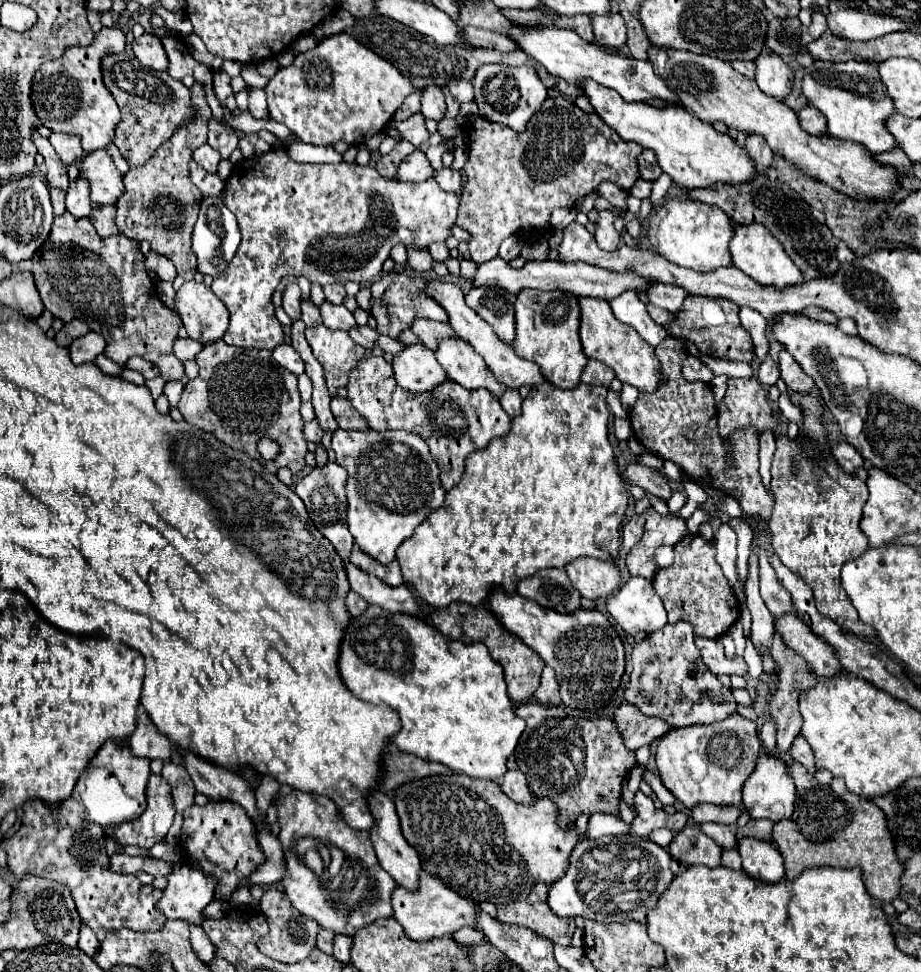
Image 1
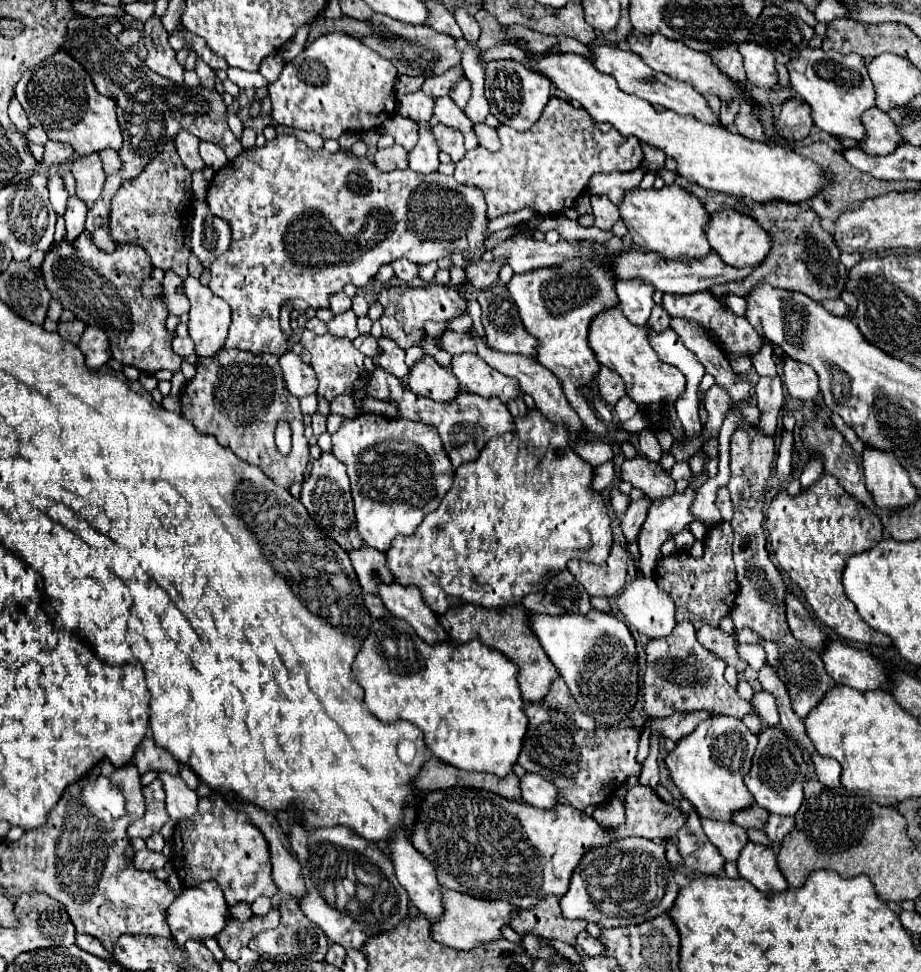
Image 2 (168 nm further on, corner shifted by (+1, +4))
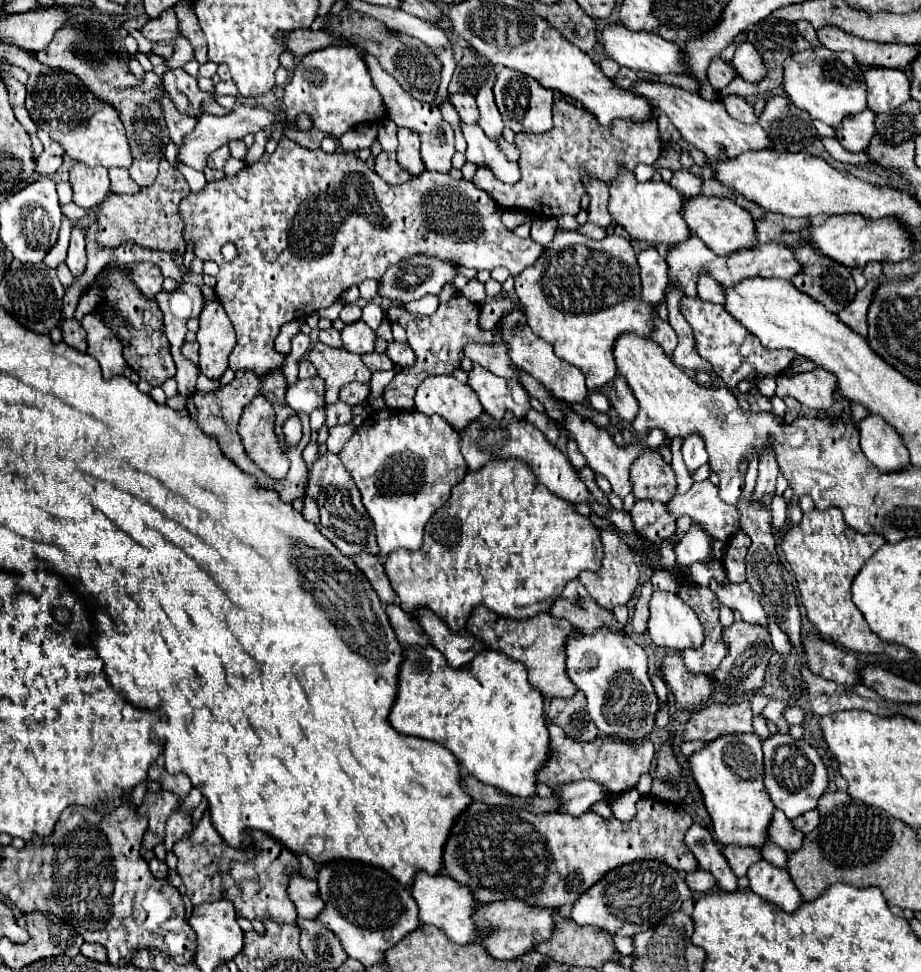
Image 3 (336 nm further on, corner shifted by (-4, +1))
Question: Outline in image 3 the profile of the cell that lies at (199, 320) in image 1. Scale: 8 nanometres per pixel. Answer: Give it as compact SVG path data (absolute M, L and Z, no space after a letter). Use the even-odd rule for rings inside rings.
M218 300L206 302L200 314L200 330L196 340L200 344L202 374L212 380L220 380L220 376L228 370L228 356L236 344L236 334Z

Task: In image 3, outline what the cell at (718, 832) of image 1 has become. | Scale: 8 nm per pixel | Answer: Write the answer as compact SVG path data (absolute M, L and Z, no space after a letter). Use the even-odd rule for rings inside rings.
M740 846L724 848L724 856L736 876L746 876L748 868L758 860L762 860L762 854L758 848L740 848Z

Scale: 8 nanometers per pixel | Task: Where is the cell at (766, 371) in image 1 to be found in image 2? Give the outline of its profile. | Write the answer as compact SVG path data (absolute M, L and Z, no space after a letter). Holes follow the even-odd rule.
M759 377L755 385L755 397L757 397L757 407L763 411L761 421L757 423L759 429L765 433L775 435L777 429L777 415L783 405L783 385L781 377Z

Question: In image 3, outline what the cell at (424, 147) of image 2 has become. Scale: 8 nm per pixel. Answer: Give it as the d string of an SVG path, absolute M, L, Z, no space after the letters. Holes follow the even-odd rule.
M364 52L362 58L364 58L366 66L368 66L368 72L372 76L374 86L378 88L378 92L384 98L390 120L394 120L396 126L406 126L406 128L412 128L412 130L418 132L420 142L422 142L422 162L426 164L426 168L436 170L436 172L450 172L450 168L452 168L450 160L454 156L454 130L442 118L440 110L436 106L432 106L432 104L426 104L426 102L420 102L420 100L412 98L388 72L382 70L382 66L378 64L378 60L372 54Z

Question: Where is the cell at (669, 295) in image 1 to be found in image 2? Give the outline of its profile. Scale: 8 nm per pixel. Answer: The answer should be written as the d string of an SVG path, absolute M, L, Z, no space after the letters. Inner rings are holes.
M697 291L693 295L669 295L669 293L665 293L663 295L663 307L669 315L683 317L687 321L695 321L701 327L705 327L707 331L711 331L713 335L717 335L721 339L723 347L729 353L749 353L749 355L753 355L763 345L763 339L749 325L749 321L745 317L737 317L729 309L723 309L723 305L717 303L717 299L713 299L713 295L709 295L709 291Z

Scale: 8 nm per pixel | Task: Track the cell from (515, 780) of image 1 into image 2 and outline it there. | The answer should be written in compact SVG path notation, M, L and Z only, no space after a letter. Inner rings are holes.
M525 773L521 777L521 797L533 807L549 809L557 805L557 787L553 787L553 783L549 783L543 775Z

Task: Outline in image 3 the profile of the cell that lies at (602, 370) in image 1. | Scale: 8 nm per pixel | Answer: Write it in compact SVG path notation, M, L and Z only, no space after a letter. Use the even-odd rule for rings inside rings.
M616 376L614 386L612 386L608 398L610 398L612 408L618 412L618 416L622 420L632 422L636 418L636 414L638 414L638 402L636 402L630 386L626 384L626 380L622 376Z

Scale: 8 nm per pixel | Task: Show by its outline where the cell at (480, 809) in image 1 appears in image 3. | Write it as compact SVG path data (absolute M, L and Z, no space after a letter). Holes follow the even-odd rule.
M644 796L640 802L636 804L637 813L632 822L620 822L616 818L612 820L604 820L602 816L598 816L596 812L586 812L582 816L570 816L566 812L550 812L550 814L530 814L526 810L520 810L520 808L506 808L506 806L486 806L484 802L474 802L470 804L470 808L456 820L454 828L452 828L452 834L448 838L448 844L444 848L444 870L448 876L452 876L456 882L464 884L464 886L470 886L474 890L474 896L480 898L482 904L488 904L488 902L496 902L496 900L508 900L508 898L514 898L514 900L524 900L526 904L532 904L532 906L554 906L554 908L562 908L566 904L574 904L590 886L594 886L596 882L600 882L608 872L612 872L614 868L620 868L624 864L630 864L630 862L636 862L636 860L658 860L658 862L664 862L668 864L670 868L678 870L678 872L694 872L698 870L698 862L694 858L694 854L688 850L688 846L684 844L684 834L686 830L692 826L692 818L688 812L684 812L680 806L676 804L666 804L666 802L658 802L656 798L652 796Z

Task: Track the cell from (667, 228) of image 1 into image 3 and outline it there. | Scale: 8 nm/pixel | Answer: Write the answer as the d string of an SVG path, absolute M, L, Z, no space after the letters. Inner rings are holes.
M618 168L616 178L608 182L610 186L610 200L608 200L608 212L614 218L618 226L622 226L632 238L648 244L678 244L688 240L690 228L686 228L686 222L682 220L680 208L684 198L666 182L638 182L634 172L628 168Z

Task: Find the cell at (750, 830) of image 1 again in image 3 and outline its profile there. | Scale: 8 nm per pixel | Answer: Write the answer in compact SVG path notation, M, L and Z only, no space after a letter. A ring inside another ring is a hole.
M812 810L812 812L806 812L806 814L798 816L792 824L794 824L796 830L808 834L808 832L812 832L818 826L818 822L820 822L820 812L818 810Z

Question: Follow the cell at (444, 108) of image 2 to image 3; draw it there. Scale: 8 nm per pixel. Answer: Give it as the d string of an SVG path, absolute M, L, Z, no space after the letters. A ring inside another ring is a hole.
M462 124L464 138L468 142L466 150L466 160L480 166L488 168L500 182L514 184L520 180L520 168L516 162L510 162L504 152L498 148L496 142L490 142L486 134L482 132L480 126L466 126Z

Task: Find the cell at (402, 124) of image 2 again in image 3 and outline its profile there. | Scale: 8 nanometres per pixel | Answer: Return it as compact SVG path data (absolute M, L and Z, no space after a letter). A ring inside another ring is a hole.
M400 128L398 130L398 150L396 150L396 158L398 164L404 172L408 172L410 176L420 176L424 172L424 162L420 158L420 140L418 134L414 130L408 128Z

